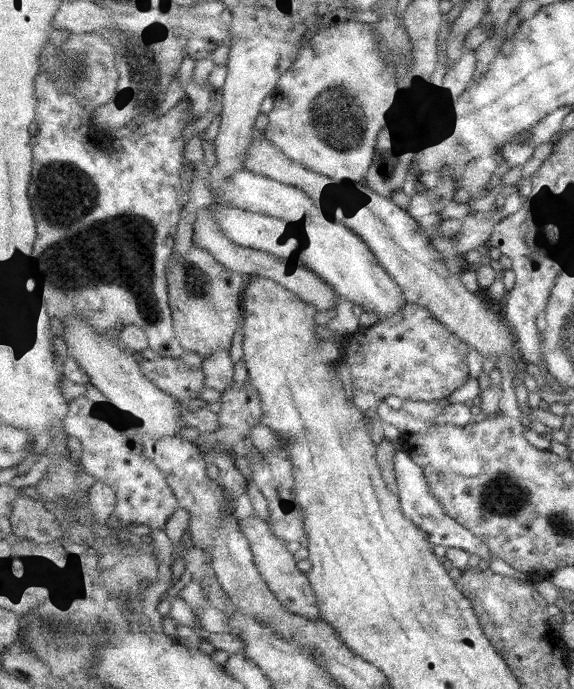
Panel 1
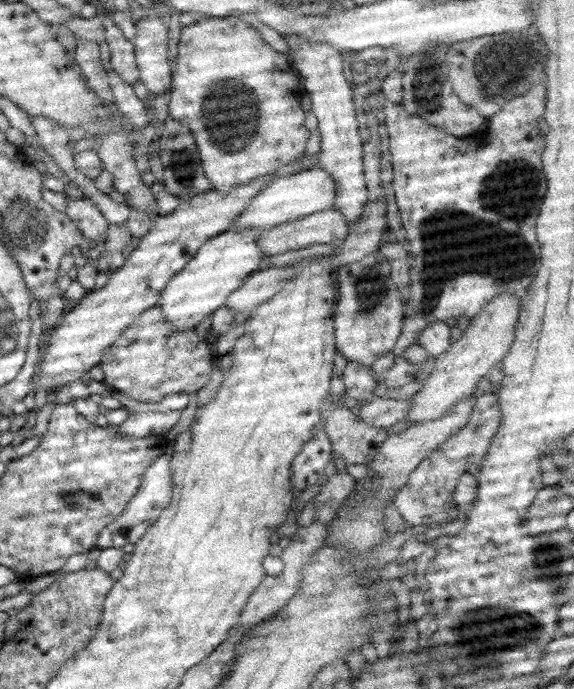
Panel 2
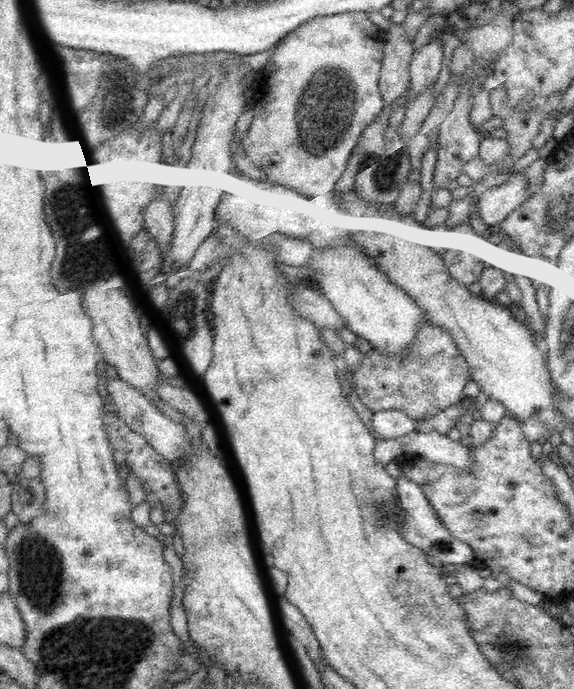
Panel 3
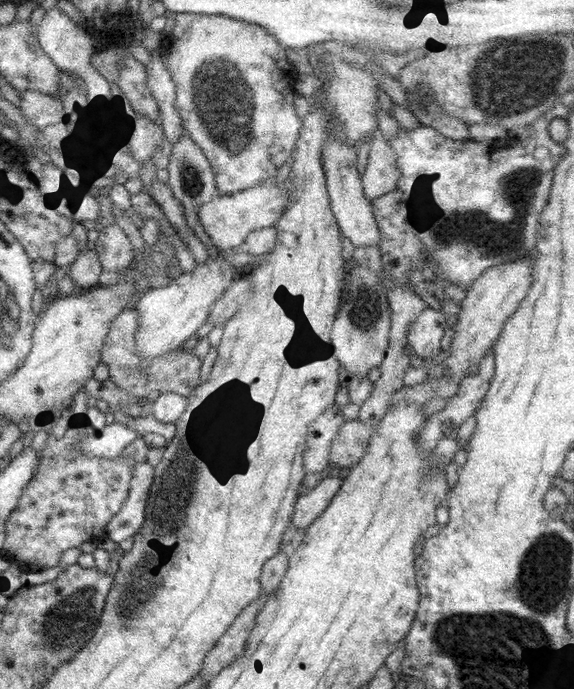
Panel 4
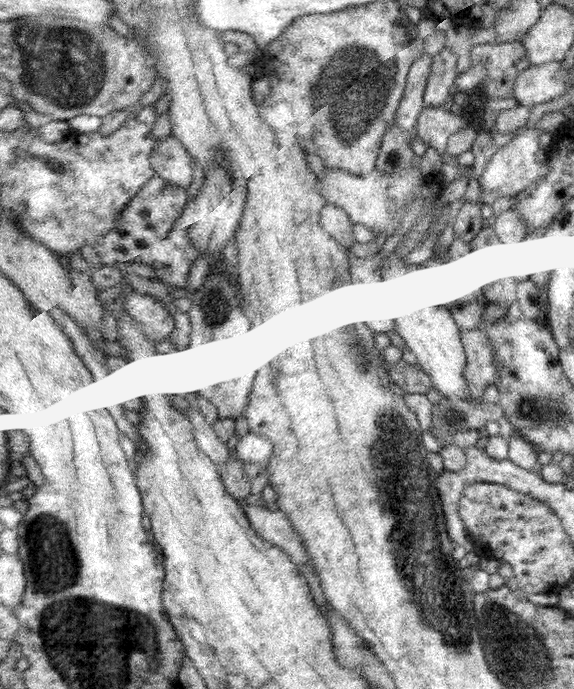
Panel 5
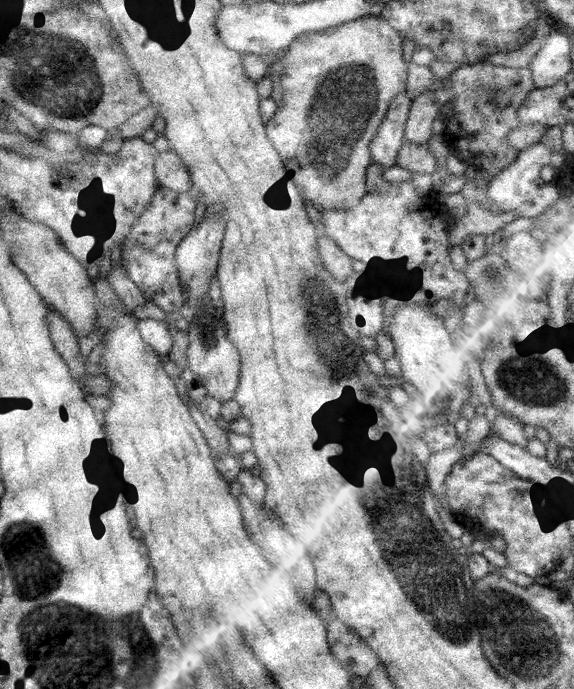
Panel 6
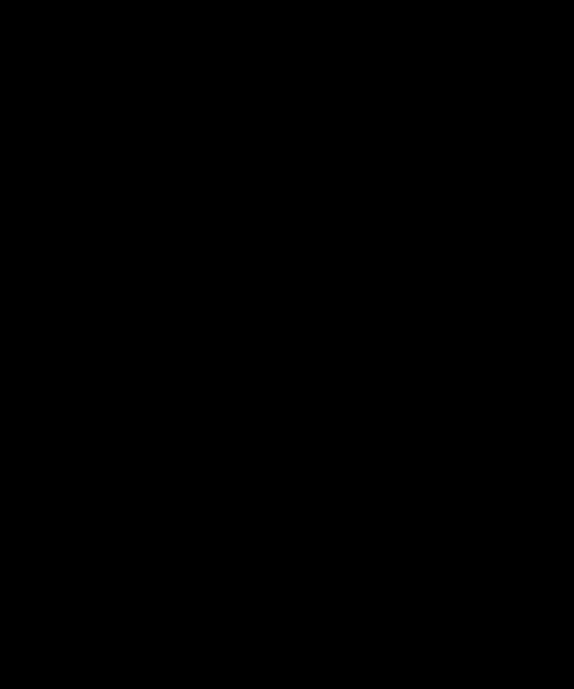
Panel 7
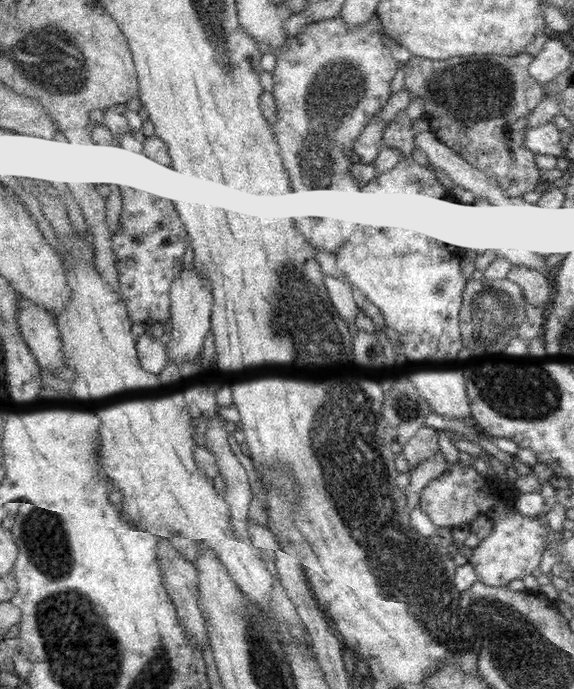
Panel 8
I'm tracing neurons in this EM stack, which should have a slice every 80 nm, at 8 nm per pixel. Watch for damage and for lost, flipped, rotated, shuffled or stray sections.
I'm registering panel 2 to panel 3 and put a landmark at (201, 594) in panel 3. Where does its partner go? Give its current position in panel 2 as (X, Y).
(391, 588)

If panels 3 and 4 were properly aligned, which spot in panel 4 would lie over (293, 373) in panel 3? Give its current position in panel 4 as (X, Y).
(256, 356)

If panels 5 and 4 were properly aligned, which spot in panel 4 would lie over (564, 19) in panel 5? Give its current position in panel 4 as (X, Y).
(11, 45)

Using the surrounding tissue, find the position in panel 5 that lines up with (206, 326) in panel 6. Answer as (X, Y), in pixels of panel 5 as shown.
(217, 307)

